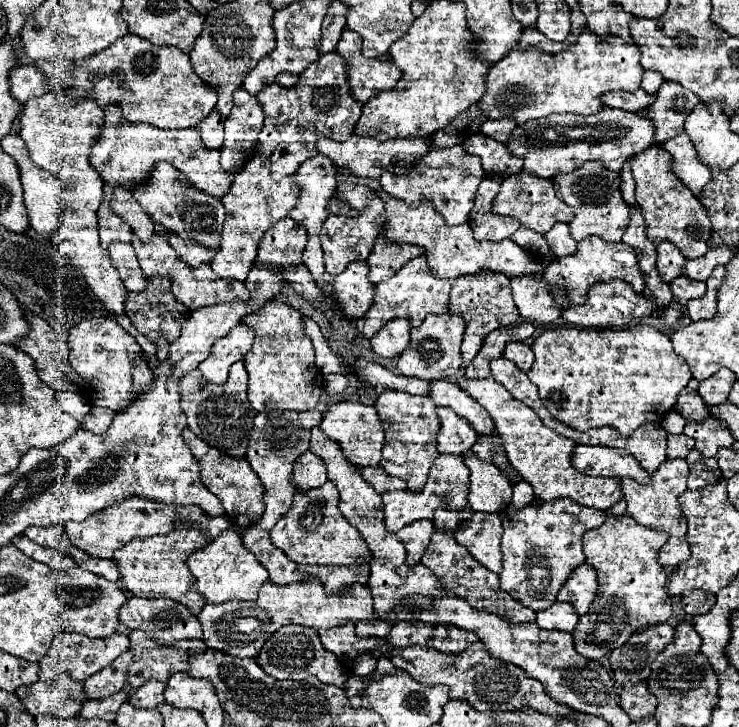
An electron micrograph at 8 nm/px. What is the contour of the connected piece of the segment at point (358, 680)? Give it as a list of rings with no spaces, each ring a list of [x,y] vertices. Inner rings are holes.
[[[352,674],[352,676],[346,680],[346,684],[344,684],[344,692],[346,692],[348,698],[352,698],[352,696],[360,694],[360,690],[362,690],[364,686],[366,686],[366,680],[364,680],[362,676]]]

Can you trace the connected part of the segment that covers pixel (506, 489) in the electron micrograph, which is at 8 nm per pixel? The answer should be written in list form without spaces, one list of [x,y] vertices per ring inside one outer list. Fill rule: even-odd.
[[[472,452],[464,454],[464,462],[472,472],[470,508],[480,512],[500,512],[512,498],[510,482],[500,474],[494,464],[478,460]]]

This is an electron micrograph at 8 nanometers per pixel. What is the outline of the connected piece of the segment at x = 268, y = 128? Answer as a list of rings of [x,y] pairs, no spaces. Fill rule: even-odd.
[[[326,52],[312,62],[302,72],[294,88],[282,88],[274,82],[256,98],[266,114],[256,150],[270,156],[272,176],[276,180],[294,174],[306,158],[318,154],[316,140],[320,136],[328,136],[338,142],[348,140],[362,114],[362,104],[352,98],[352,90],[348,86],[348,64],[336,52]]]

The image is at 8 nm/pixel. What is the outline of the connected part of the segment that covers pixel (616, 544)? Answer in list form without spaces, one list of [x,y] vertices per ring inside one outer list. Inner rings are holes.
[[[608,514],[600,528],[588,530],[584,534],[586,562],[596,568],[600,586],[596,600],[590,606],[590,614],[586,614],[586,632],[572,632],[578,654],[586,656],[588,660],[600,660],[614,648],[622,646],[630,634],[668,622],[672,616],[672,598],[666,594],[668,576],[656,560],[658,550],[666,538],[668,534],[662,530],[646,528],[628,514],[620,520]]]

